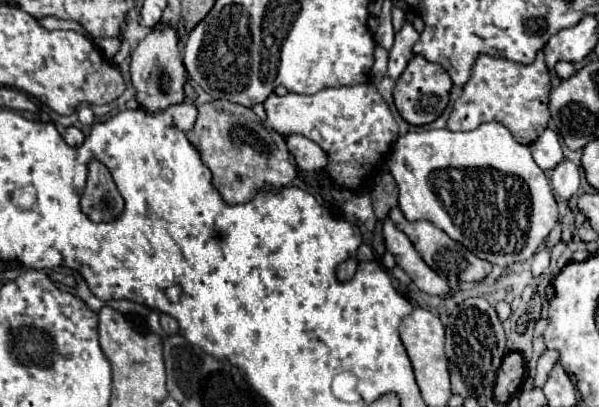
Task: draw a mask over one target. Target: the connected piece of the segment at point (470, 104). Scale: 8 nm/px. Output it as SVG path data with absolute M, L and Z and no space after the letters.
M542 50L528 66L492 56L480 56L474 64L470 82L464 86L462 96L454 104L454 110L448 118L448 130L474 130L484 122L496 120L504 124L520 144L532 144L548 126L550 90L550 72Z

